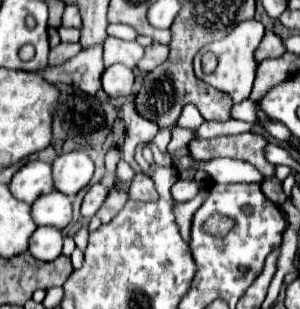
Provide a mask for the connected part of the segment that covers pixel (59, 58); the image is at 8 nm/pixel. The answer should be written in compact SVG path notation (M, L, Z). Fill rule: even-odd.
M59 43L55 49L51 49L49 53L49 65L57 67L57 65L63 65L67 63L69 59L73 59L79 51L81 51L81 43Z

